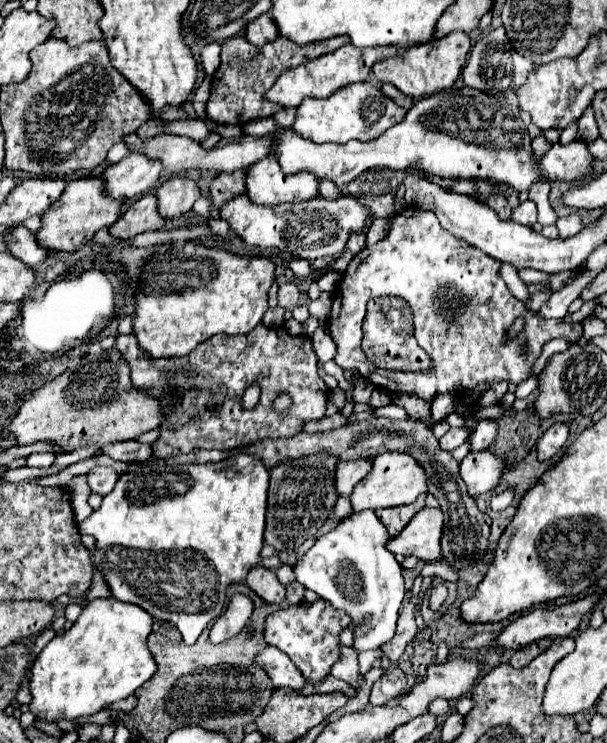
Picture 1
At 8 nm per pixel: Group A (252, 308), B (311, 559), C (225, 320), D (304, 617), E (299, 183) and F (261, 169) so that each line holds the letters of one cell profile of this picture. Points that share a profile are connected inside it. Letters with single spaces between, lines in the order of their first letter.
A C
B
D
E F

